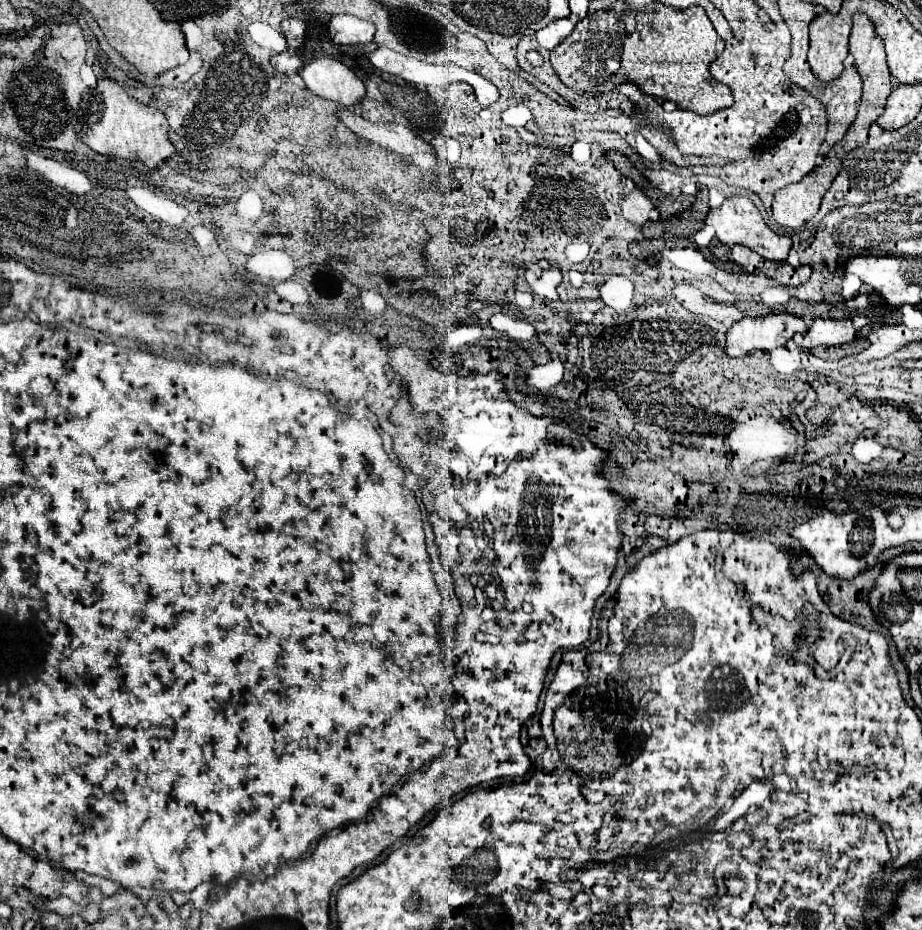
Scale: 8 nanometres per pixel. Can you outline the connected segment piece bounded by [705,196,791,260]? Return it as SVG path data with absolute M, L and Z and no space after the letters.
M731 196L731 198L727 198L719 208L709 210L705 222L715 228L717 238L723 244L729 244L729 246L731 244L743 244L743 246L749 246L753 252L761 254L763 258L769 258L769 260L787 260L787 254L789 254L789 248L791 248L791 240L775 234L763 222L761 212L757 210L757 206L747 196Z

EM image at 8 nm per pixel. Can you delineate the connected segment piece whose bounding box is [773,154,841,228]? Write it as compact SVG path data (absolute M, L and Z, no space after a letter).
M831 154L821 166L809 172L803 180L779 190L773 200L773 218L787 228L801 228L809 222L821 204L823 194L831 186L835 174L839 174L841 164L831 164Z

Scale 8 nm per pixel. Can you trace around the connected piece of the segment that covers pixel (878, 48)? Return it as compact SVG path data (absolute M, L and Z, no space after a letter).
M863 12L853 14L853 28L851 28L851 36L849 36L849 54L853 56L853 62L855 62L861 78L863 78L863 98L861 98L861 106L859 106L859 114L857 114L855 122L849 126L843 140L837 142L833 148L833 156L839 160L845 158L845 154L849 154L851 150L855 150L867 142L869 126L881 116L881 112L885 108L885 100L891 94L891 72L887 68L883 40L877 36L875 26L869 20L869 16Z

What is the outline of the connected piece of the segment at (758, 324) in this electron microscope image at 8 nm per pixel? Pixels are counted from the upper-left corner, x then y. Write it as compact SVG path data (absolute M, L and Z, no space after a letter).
M767 314L761 318L743 318L735 322L727 332L727 356L737 358L747 350L773 350L783 346L793 334L805 334L807 324L803 318L793 314Z

